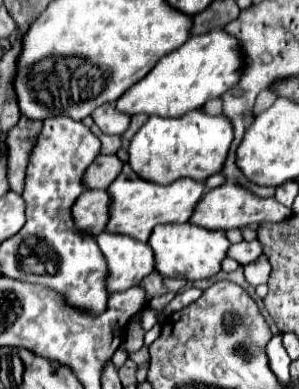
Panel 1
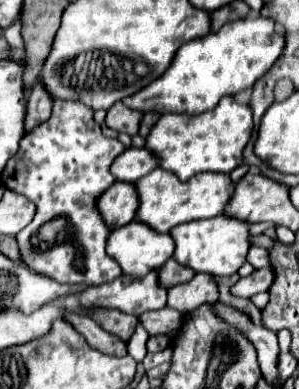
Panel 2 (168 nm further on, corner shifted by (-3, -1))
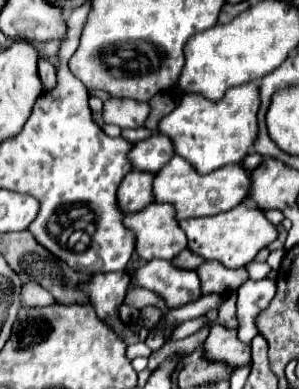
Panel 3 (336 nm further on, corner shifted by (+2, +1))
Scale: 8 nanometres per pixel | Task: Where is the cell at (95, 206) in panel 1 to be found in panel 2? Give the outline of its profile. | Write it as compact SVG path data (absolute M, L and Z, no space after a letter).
M114 182L98 198L98 212L110 230L128 224L134 218L136 208L138 208L138 198L134 196L134 184L128 182Z

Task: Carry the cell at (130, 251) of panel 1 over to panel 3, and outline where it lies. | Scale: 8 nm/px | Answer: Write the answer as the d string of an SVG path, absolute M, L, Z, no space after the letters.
M149 204L145 210L127 214L125 226L135 232L135 250L143 260L173 260L187 248L187 236L175 218L173 204Z

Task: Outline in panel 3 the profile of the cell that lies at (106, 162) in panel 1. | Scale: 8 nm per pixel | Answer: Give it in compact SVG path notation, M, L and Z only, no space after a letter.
M161 132L151 134L147 140L141 140L133 146L129 152L129 160L133 162L133 168L145 170L145 172L159 172L175 154L171 138L167 138Z

